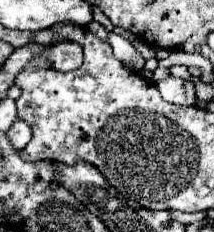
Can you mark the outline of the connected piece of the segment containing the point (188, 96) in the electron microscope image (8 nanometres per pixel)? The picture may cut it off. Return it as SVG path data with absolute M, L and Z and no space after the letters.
M168 77L160 83L156 83L162 99L168 103L174 103L178 107L194 107L196 105L196 91L192 81L184 81L178 77Z

